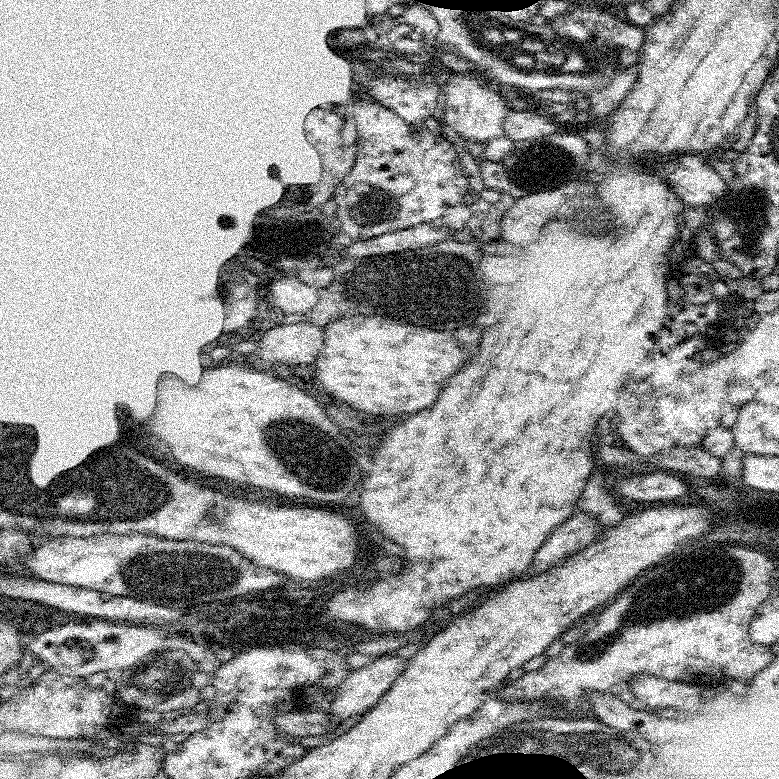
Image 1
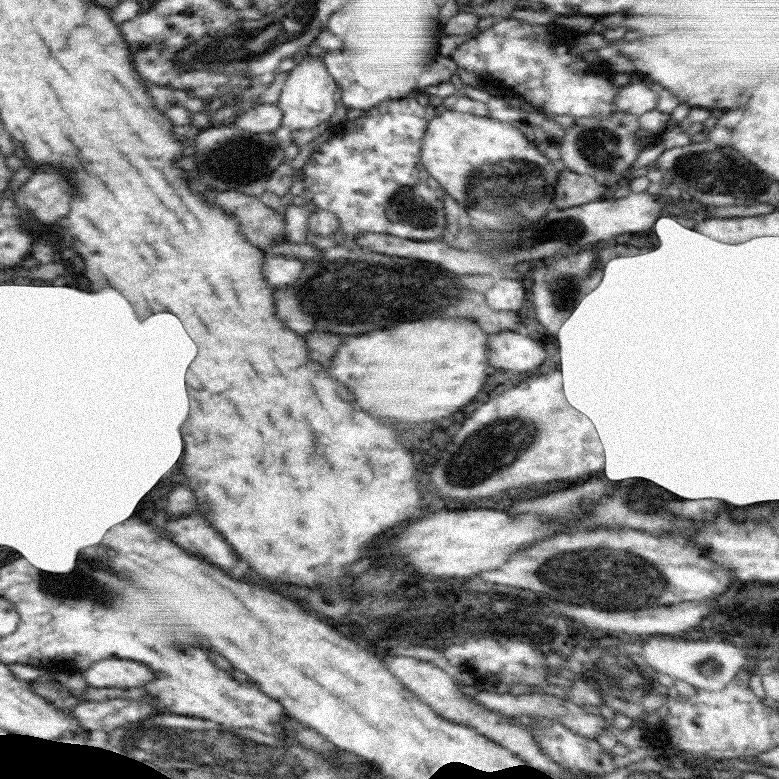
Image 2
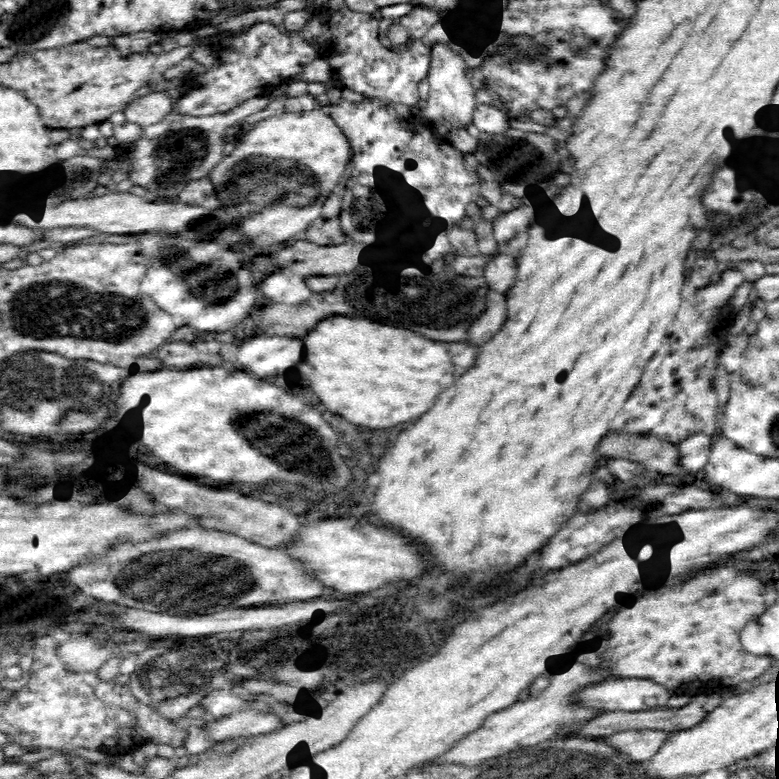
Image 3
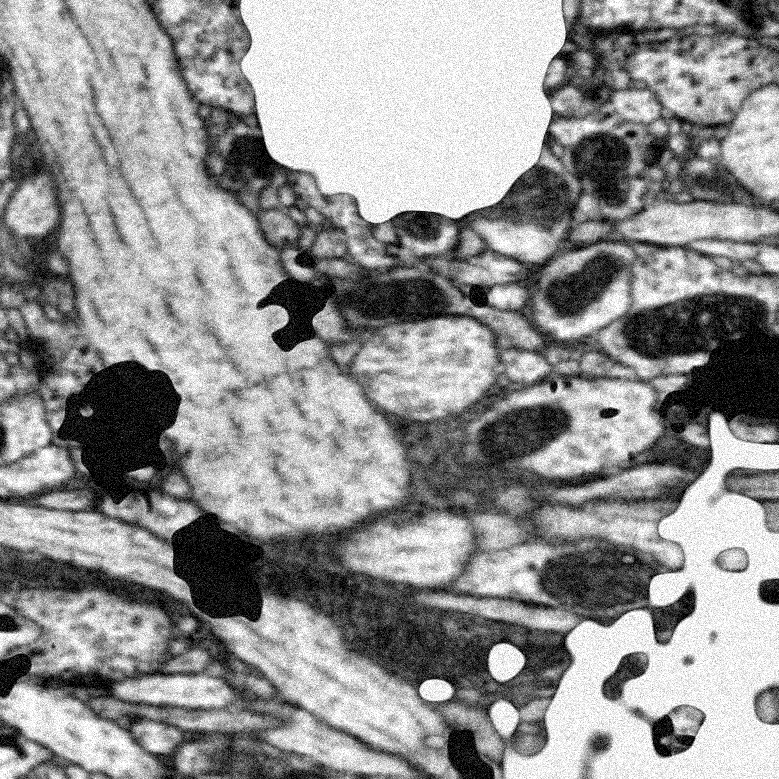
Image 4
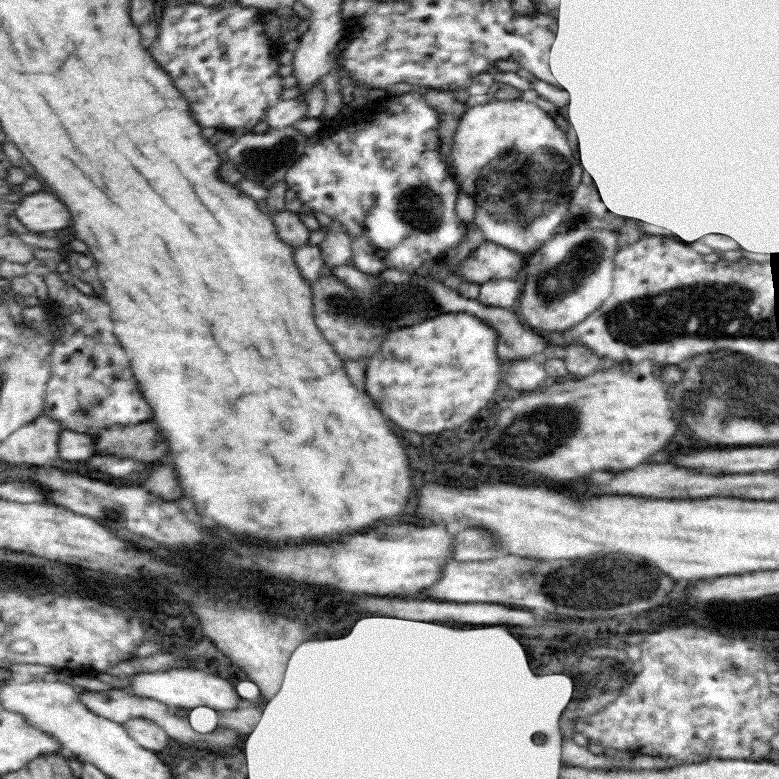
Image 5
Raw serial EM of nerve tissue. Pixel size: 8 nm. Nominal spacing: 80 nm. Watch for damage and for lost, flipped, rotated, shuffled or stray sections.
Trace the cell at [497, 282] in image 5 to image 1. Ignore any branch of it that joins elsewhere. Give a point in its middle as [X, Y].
[295, 298]

